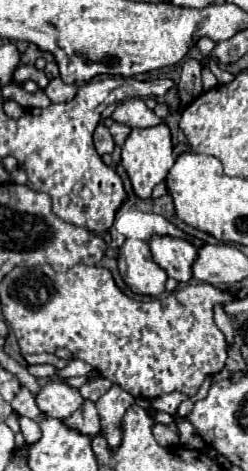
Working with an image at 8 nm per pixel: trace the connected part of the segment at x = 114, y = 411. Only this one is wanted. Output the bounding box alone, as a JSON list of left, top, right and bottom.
[95,385,135,451]

